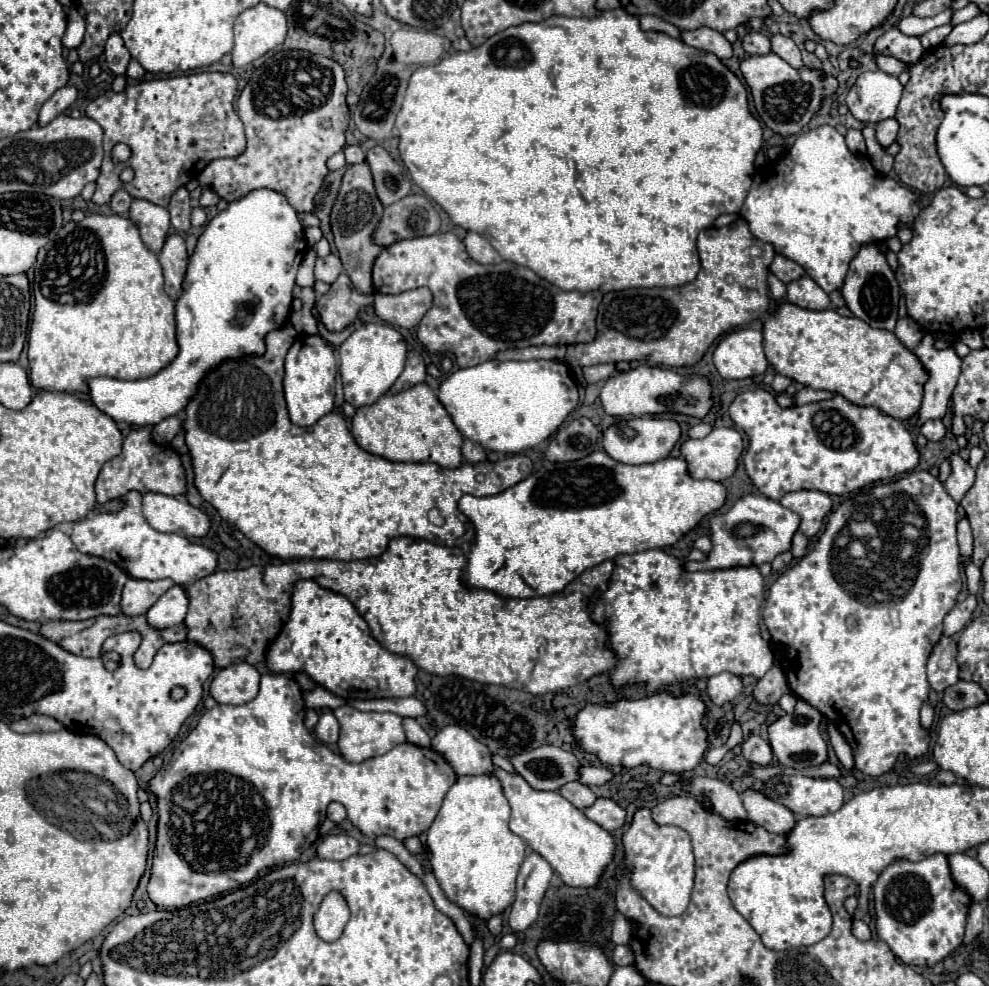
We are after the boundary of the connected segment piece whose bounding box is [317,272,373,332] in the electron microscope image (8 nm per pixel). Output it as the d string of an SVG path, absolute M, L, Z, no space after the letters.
M343 272L335 284L331 284L329 292L317 298L319 320L329 332L341 332L345 326L353 324L357 320L357 312L371 302L373 296L357 292L349 276Z

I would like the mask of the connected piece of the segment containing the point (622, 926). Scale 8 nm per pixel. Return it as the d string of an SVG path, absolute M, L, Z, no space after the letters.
M615 912L613 932L611 932L611 940L613 940L613 944L629 946L631 936L633 936L633 924L631 924L631 920L627 920L621 912Z

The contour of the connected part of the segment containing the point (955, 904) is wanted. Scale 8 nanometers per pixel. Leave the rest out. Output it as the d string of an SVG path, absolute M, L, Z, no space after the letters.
M933 854L921 862L897 860L879 874L873 894L877 934L901 962L933 966L963 944L971 896L951 878L945 854Z

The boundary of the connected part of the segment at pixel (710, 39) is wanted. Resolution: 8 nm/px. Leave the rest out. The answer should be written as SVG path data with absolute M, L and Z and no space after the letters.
M701 26L697 30L681 32L681 40L687 46L693 46L693 48L699 48L699 50L705 50L705 52L711 52L711 54L719 56L721 60L733 56L733 48L725 40L725 36L717 30L713 30L713 28L707 28L707 26Z

